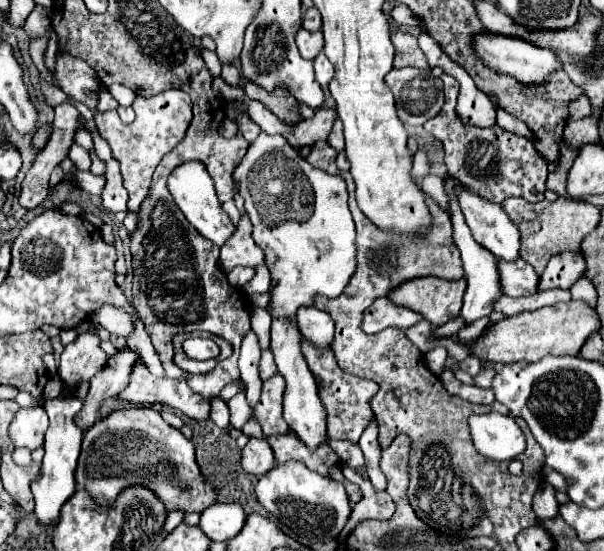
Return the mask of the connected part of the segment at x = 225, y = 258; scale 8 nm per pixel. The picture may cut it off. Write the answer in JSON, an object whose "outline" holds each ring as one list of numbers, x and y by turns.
{"outline":[[244,212,236,234,232,234,232,238,222,246,220,252,220,266,230,272,234,266,258,266,264,264,264,256,262,250,252,242,252,226,250,226,250,218]]}

